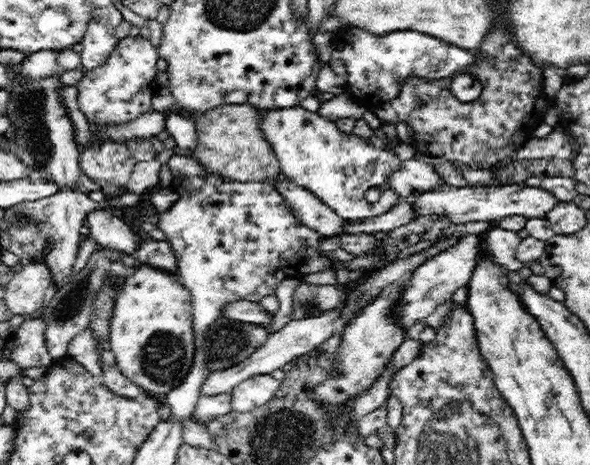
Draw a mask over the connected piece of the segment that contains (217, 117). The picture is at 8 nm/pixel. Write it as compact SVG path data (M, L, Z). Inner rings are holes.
M227 104L193 115L197 145L191 158L203 165L204 171L217 174L233 182L273 182L281 173L280 163L271 144L259 129L259 112L249 104Z

